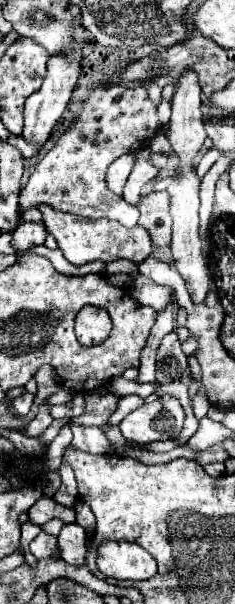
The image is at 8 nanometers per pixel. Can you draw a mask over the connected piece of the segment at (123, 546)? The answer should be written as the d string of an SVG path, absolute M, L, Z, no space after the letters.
M106 540L98 547L96 563L106 577L148 580L156 574L154 558L138 544Z

